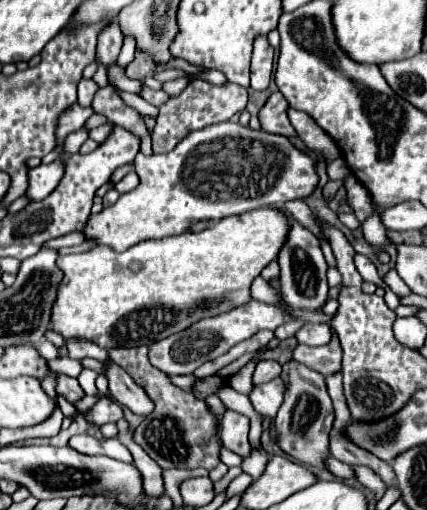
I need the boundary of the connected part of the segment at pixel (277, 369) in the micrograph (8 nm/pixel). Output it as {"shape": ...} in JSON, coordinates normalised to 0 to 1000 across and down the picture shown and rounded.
{"shape":[[[607,708],[593,727],[593,759],[625,751],[658,735],[658,716],[649,708]]]}

